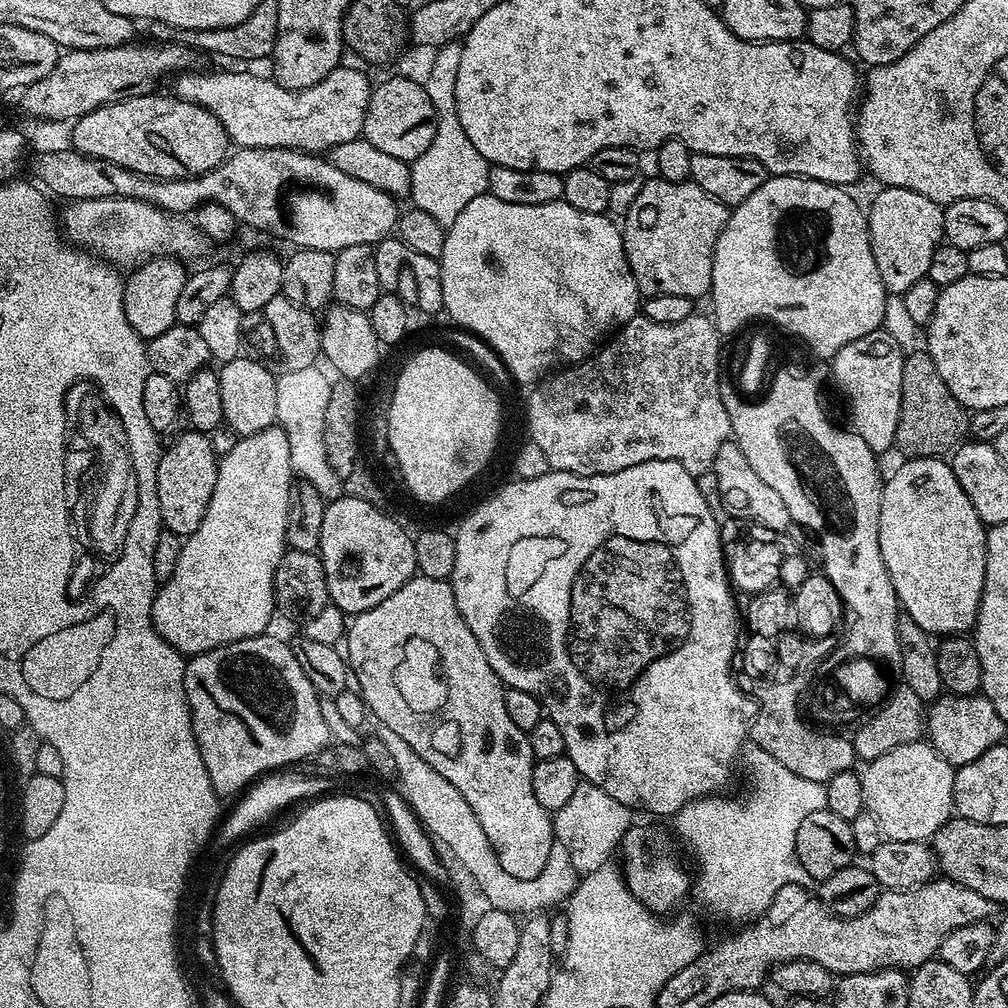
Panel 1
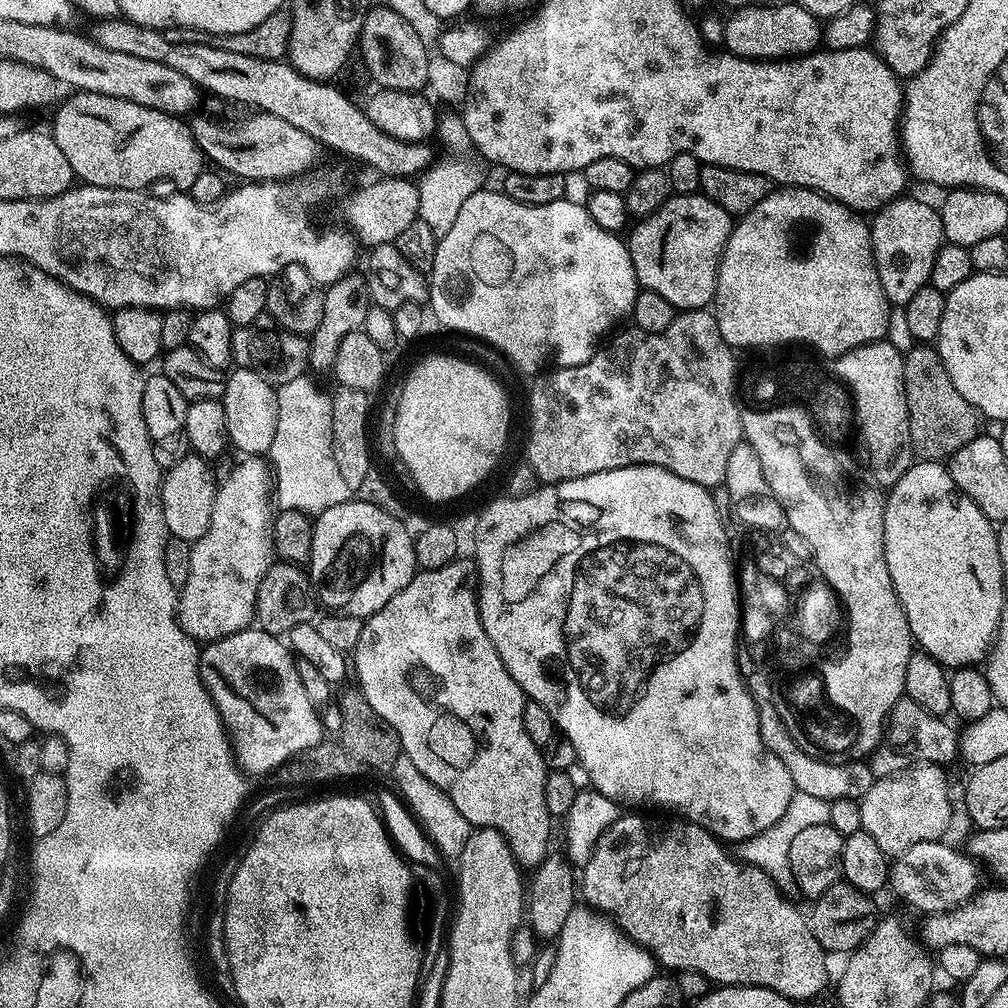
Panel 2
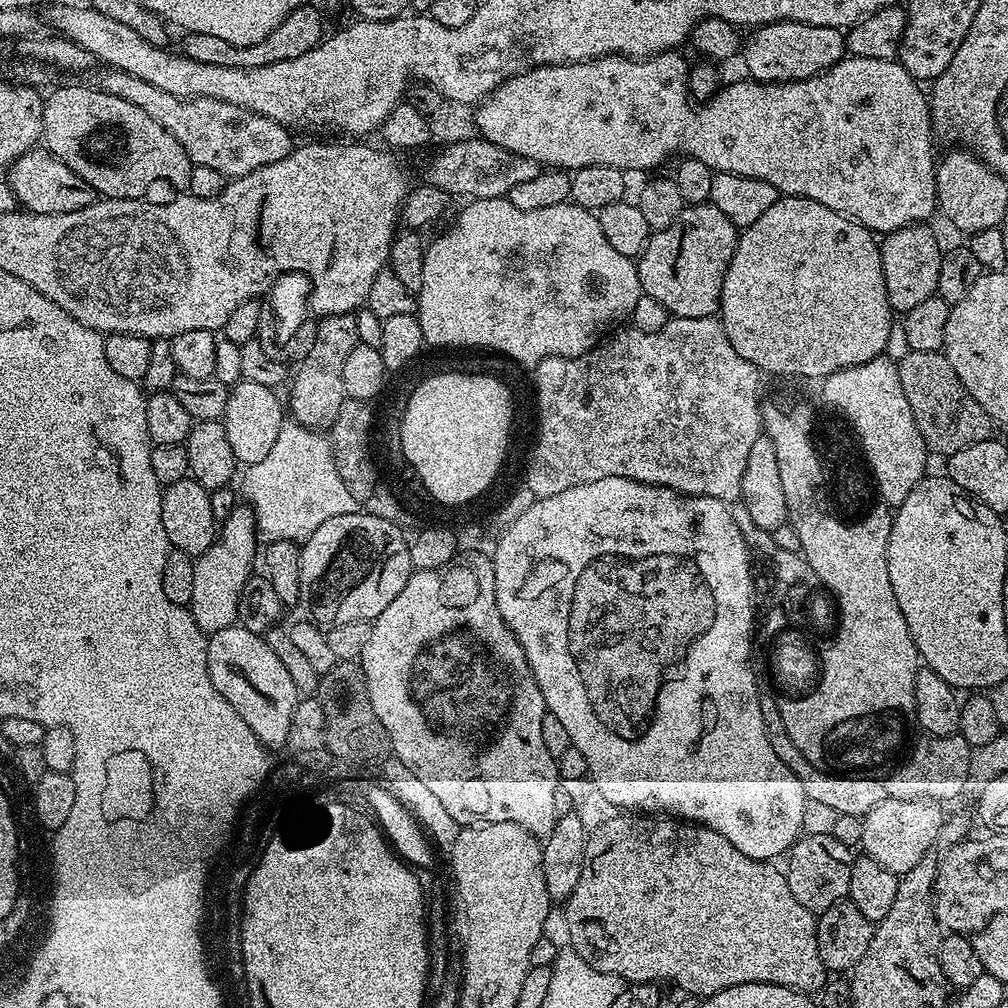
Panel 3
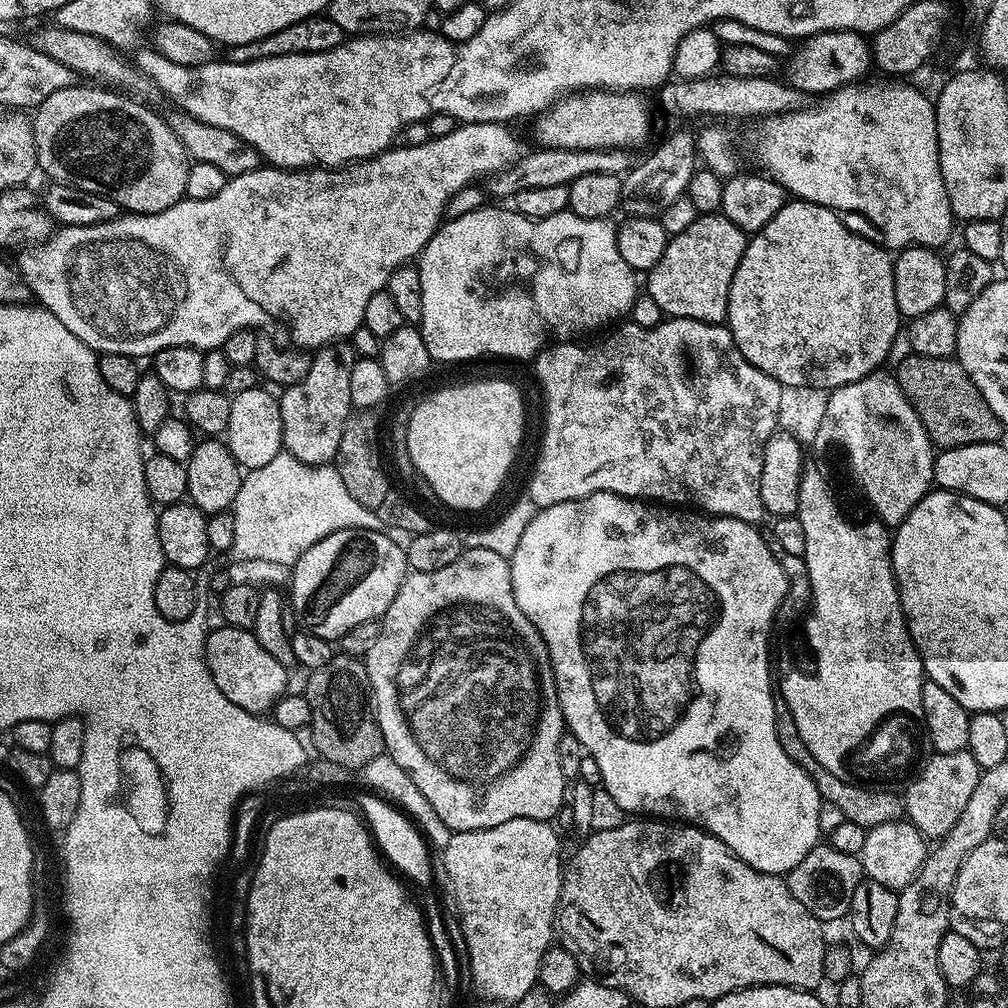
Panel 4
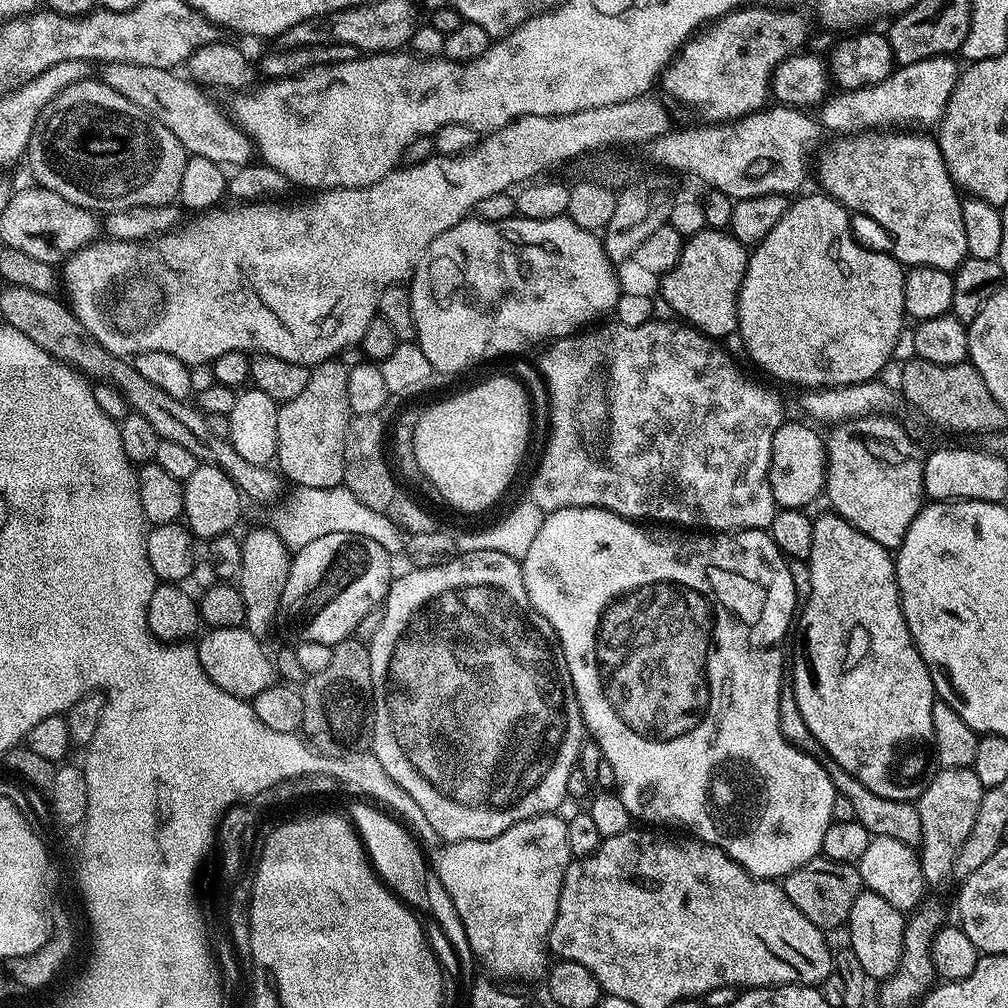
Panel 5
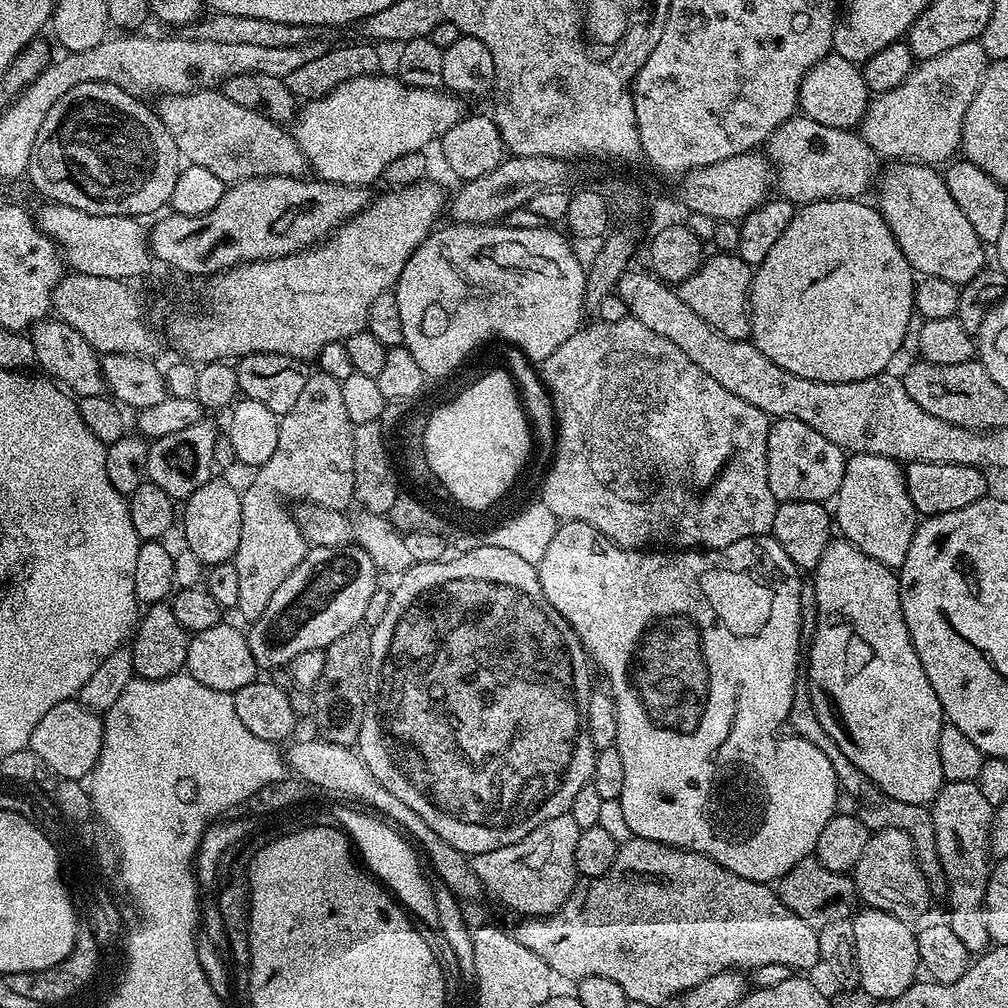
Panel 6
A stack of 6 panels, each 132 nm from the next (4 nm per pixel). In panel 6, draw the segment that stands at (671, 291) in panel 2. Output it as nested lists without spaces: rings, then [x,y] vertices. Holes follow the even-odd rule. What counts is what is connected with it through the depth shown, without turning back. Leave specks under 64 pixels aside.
[[[716,252],[701,263],[697,272],[678,285],[678,291],[682,302],[686,302],[686,306],[690,306],[690,310],[702,318],[702,322],[714,326],[718,334],[746,340],[752,331],[752,321],[746,309],[750,304],[753,277],[753,265],[747,264],[739,254]]]

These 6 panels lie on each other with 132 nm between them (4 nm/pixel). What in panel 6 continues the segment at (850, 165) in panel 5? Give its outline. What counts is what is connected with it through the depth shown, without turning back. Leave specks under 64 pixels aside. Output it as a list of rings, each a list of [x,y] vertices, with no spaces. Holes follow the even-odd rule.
[[[892,162],[887,166],[889,168],[885,172],[883,169],[875,181],[874,204],[888,223],[888,228],[894,234],[902,254],[906,254],[906,262],[911,266],[913,273],[921,277],[946,278],[946,282],[954,282],[961,286],[970,282],[970,278],[977,276],[986,267],[986,260],[984,260],[986,248],[980,243],[978,234],[974,234],[974,226],[970,226],[962,210],[958,210],[954,198],[950,198],[950,190],[946,186],[943,175],[930,164]]]

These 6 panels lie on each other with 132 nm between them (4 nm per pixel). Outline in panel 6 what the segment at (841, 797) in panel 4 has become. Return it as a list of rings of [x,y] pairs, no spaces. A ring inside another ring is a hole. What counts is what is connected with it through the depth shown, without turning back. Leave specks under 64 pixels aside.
[[[797,683],[786,724],[795,735],[801,736],[806,742],[810,742],[814,746],[818,746],[818,750],[822,750],[822,754],[826,754],[826,758],[830,758],[830,766],[834,766],[839,791],[850,794],[850,798],[854,798],[856,803],[855,816],[869,830],[880,832],[883,828],[893,828],[894,830],[902,830],[902,834],[906,834],[910,838],[910,842],[914,846],[916,860],[920,863],[922,874],[928,880],[929,893],[933,897],[947,897],[948,883],[944,881],[944,871],[938,858],[938,846],[934,843],[934,822],[931,811],[922,804],[898,802],[894,798],[890,798],[879,786],[870,782],[870,778],[866,778],[866,774],[862,774],[862,770],[858,770],[858,766],[854,766],[854,762],[850,762],[850,758],[846,758],[846,754],[842,754],[842,750],[838,750],[834,738],[830,738],[830,734],[826,734],[822,722],[818,722],[818,714],[814,714],[814,706],[810,702],[807,683]]]

